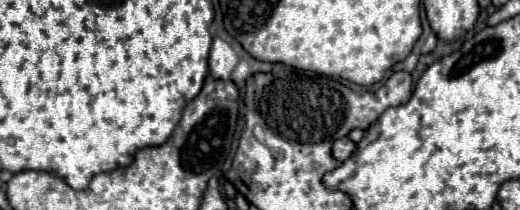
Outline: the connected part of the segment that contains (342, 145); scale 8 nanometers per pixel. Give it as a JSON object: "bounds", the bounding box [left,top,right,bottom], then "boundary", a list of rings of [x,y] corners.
{"bounds":[332,137,356,161],"boundary":[[[348,137],[338,139],[338,141],[334,143],[334,147],[332,147],[332,155],[334,155],[338,161],[350,159],[352,151],[356,151],[356,143],[354,143],[352,139],[348,139]]]}

